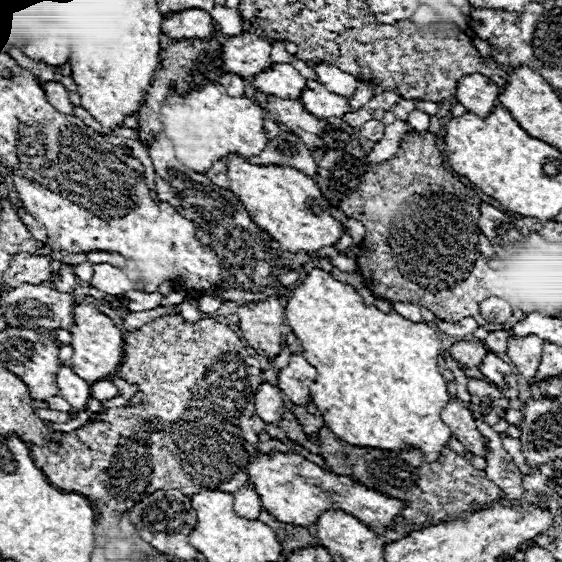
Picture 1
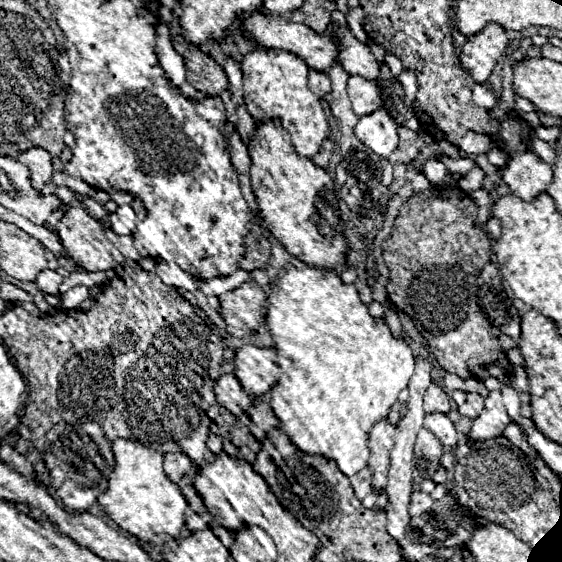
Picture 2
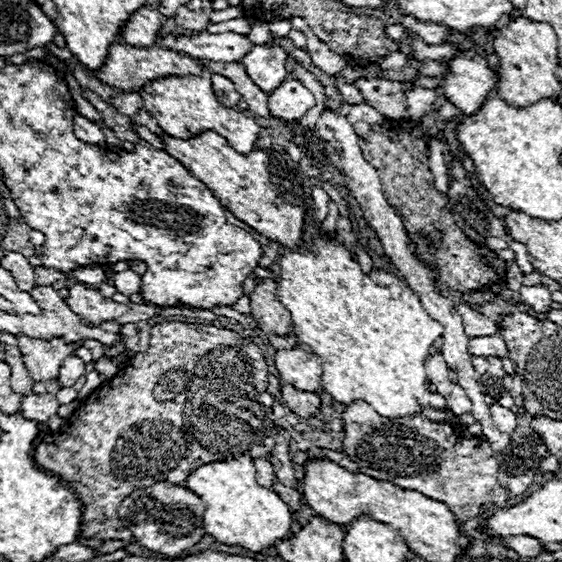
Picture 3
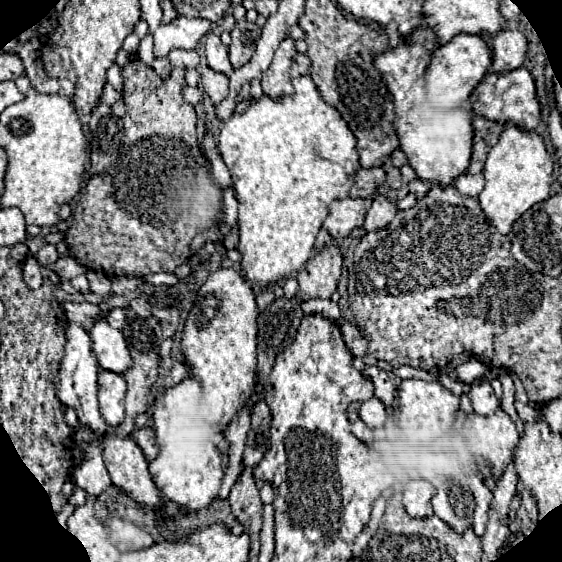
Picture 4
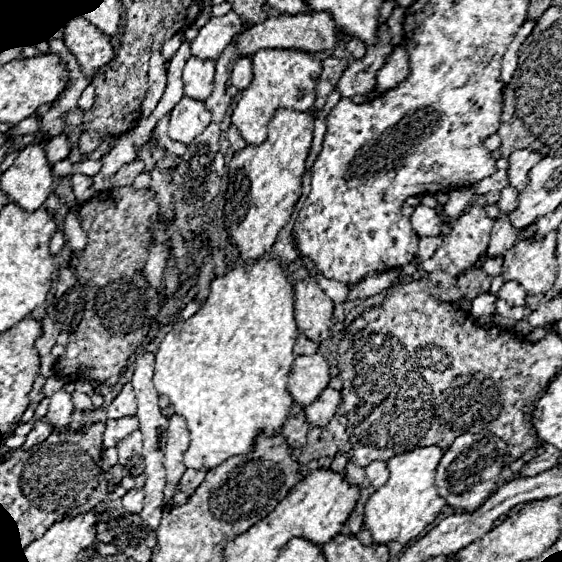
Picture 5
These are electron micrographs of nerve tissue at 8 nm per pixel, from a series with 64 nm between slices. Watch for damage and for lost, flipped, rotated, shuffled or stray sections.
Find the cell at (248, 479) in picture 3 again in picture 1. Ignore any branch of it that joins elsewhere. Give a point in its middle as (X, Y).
(235, 548)

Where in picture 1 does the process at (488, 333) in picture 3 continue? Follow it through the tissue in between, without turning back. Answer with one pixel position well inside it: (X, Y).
(471, 354)

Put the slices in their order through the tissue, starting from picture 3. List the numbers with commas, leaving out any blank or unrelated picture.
3, 5, 2, 4, 1

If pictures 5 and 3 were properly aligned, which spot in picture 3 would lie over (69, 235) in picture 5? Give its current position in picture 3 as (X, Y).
(442, 153)

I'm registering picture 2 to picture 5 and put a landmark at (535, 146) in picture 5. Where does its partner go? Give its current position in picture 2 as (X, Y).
(23, 142)

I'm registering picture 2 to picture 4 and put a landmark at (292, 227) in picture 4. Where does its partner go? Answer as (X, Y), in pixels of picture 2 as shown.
(308, 332)

